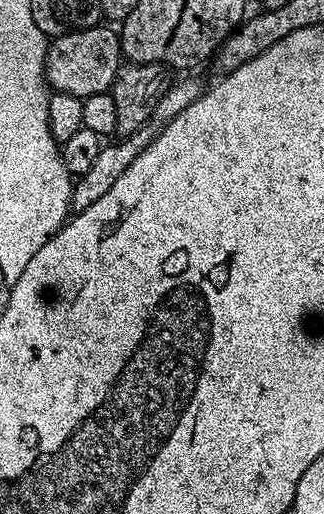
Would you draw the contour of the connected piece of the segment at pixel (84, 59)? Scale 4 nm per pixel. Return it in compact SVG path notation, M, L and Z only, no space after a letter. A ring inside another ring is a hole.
M98 24L86 30L76 30L70 34L64 34L52 39L45 51L45 81L58 94L70 94L84 100L87 96L107 94L113 89L113 81L117 75L117 69L123 65L121 53L121 40L116 29L105 24Z

